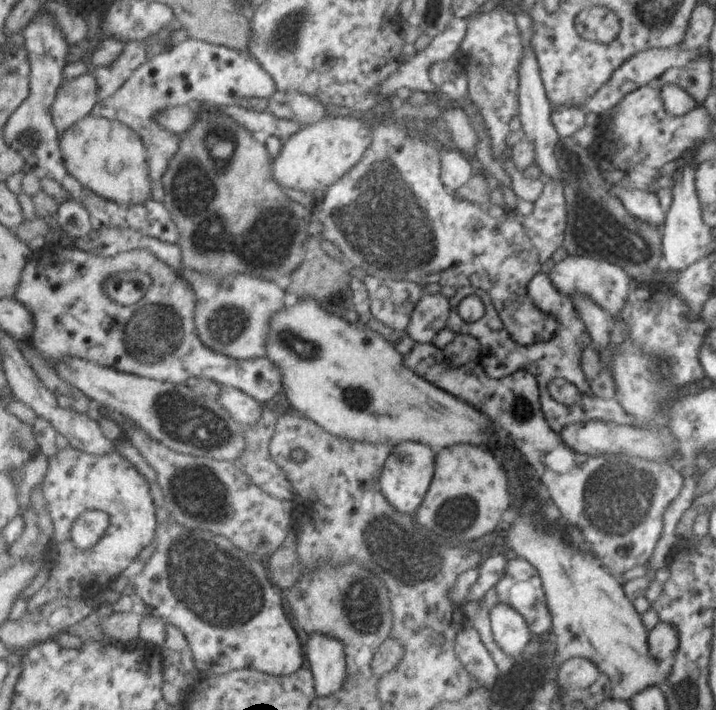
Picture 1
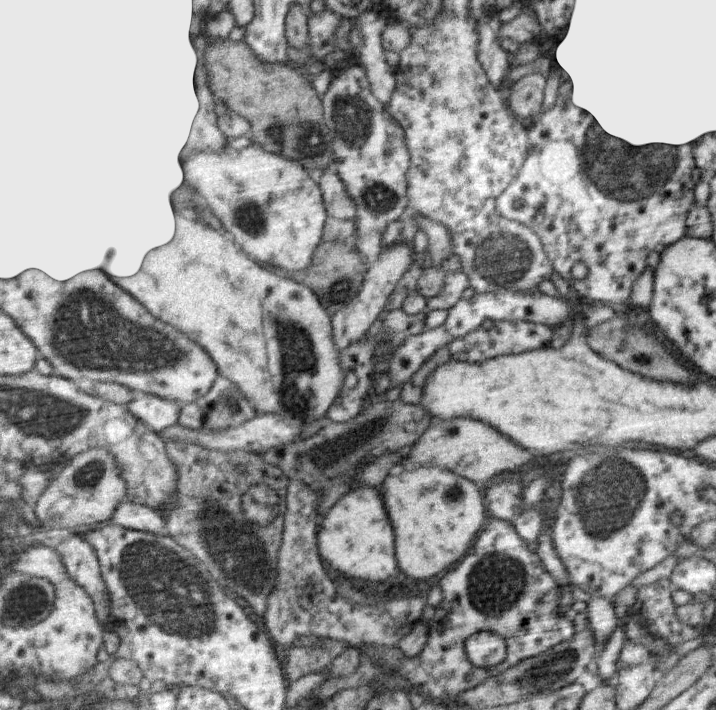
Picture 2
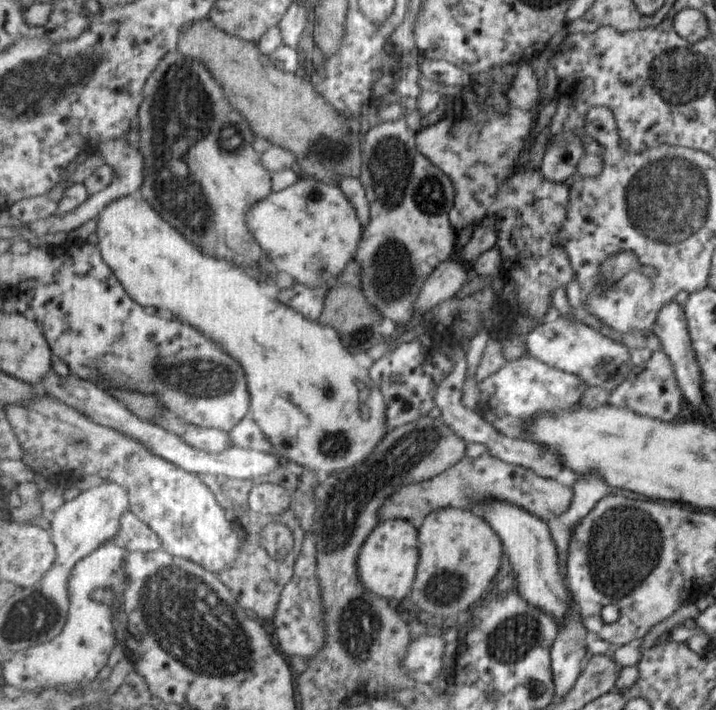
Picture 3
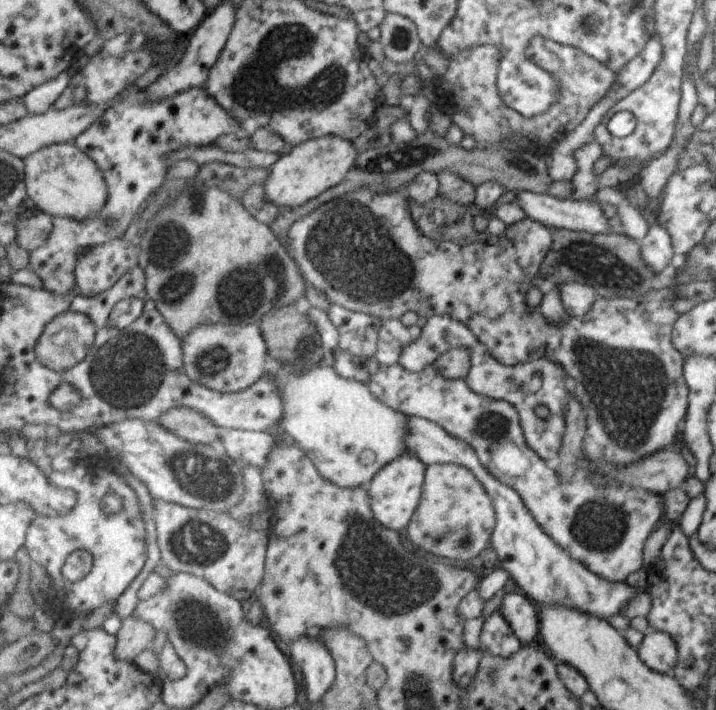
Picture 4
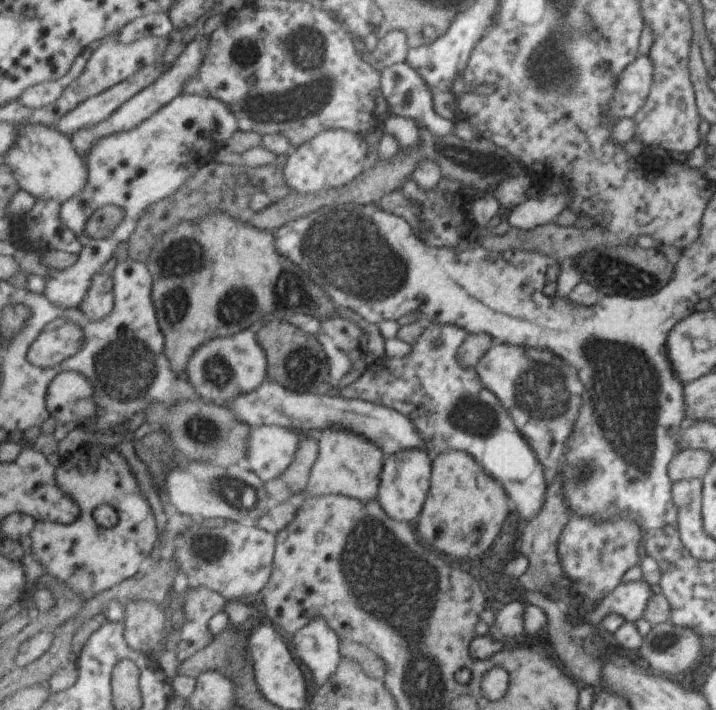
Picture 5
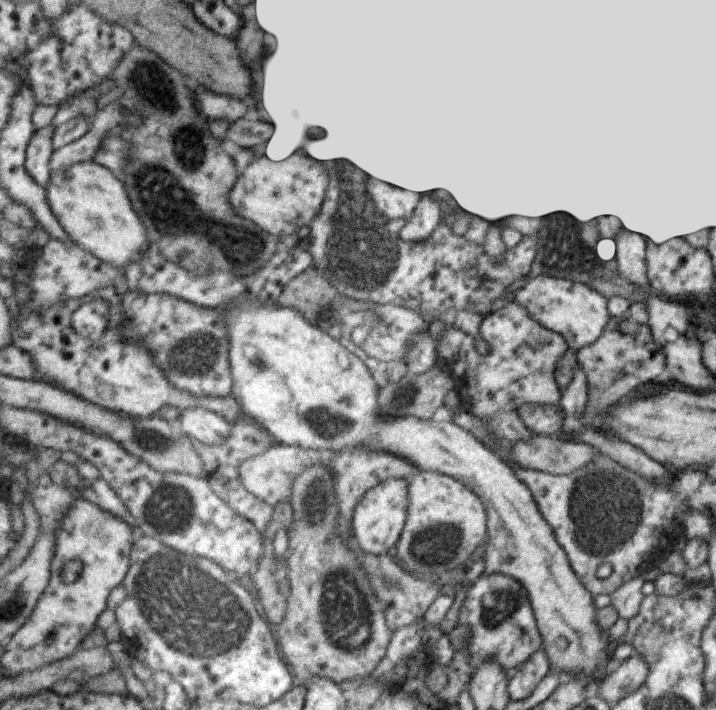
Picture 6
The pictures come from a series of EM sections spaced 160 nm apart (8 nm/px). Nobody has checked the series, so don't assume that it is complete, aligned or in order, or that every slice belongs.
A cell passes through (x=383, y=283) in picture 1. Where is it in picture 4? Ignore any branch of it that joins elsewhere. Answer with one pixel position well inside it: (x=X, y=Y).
(x=358, y=334)

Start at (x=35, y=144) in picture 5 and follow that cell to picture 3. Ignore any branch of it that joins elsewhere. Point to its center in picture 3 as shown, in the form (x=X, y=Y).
(x=321, y=410)

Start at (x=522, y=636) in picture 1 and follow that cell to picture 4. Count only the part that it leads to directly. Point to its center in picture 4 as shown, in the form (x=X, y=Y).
(x=498, y=638)

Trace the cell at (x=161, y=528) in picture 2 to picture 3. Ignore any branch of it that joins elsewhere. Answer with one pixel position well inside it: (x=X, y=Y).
(x=139, y=537)

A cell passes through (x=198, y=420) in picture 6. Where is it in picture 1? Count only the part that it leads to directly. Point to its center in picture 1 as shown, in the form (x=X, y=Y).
(x=248, y=411)

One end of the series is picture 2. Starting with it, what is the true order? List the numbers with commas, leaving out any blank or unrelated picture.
2, 3, 6, 1, 4, 5

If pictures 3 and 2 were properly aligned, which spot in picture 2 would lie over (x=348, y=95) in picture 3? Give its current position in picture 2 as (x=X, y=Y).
(x=305, y=63)

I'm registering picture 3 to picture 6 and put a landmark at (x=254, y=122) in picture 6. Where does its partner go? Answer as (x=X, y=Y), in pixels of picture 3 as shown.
(x=294, y=151)

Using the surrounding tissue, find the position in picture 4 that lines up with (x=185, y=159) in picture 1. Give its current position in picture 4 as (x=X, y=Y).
(x=157, y=193)

